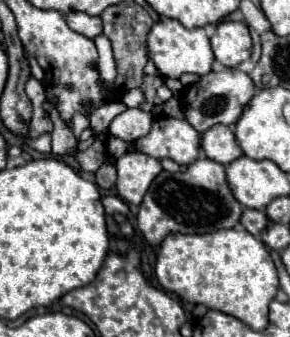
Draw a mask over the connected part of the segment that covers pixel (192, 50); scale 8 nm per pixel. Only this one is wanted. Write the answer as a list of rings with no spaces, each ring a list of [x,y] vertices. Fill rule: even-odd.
[[[161,20],[151,26],[147,32],[147,56],[151,62],[155,62],[159,74],[163,78],[181,78],[183,74],[209,74],[213,66],[213,52],[209,38],[203,28],[187,30],[177,20]]]

